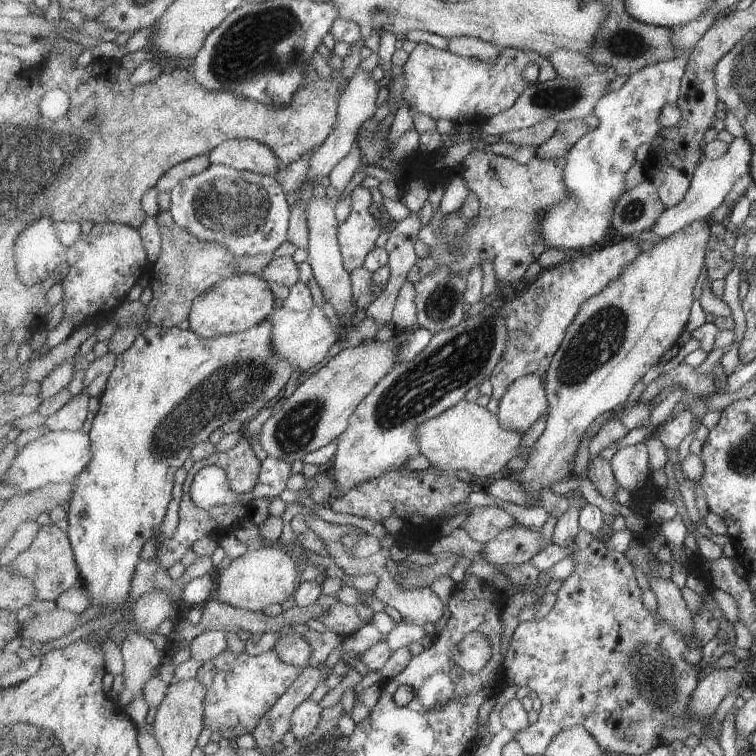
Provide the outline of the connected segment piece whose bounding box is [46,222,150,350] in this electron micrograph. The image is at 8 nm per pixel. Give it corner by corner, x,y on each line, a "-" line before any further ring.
96,223
88,234
82,235
81,240
68,247
67,262
70,264
70,271
62,281
62,304
65,311
60,323
46,336
47,348
51,350
60,346
75,332
75,326
79,329
86,323
104,322
126,300
131,286
139,282
149,261
150,256
139,229
121,223

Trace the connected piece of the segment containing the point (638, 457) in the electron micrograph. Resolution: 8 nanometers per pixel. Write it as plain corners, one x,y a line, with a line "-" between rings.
644,443
622,448
613,455
612,465
618,484
634,492
649,480
649,452

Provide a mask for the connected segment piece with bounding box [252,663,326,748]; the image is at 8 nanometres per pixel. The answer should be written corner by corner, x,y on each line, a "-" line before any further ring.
325,663
321,666
305,667
303,674
289,690
275,703
275,706
261,718
259,726
252,734
257,746
264,748
281,742
282,738
292,732
291,724
295,710
315,692
315,688
325,680

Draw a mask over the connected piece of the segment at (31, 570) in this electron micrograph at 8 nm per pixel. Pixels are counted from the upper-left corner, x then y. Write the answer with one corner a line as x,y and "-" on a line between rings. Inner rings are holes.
42,525
35,542
8,566
13,574
27,576
37,586
37,599
56,601
61,594
73,588
81,579
79,566
68,535
56,525

